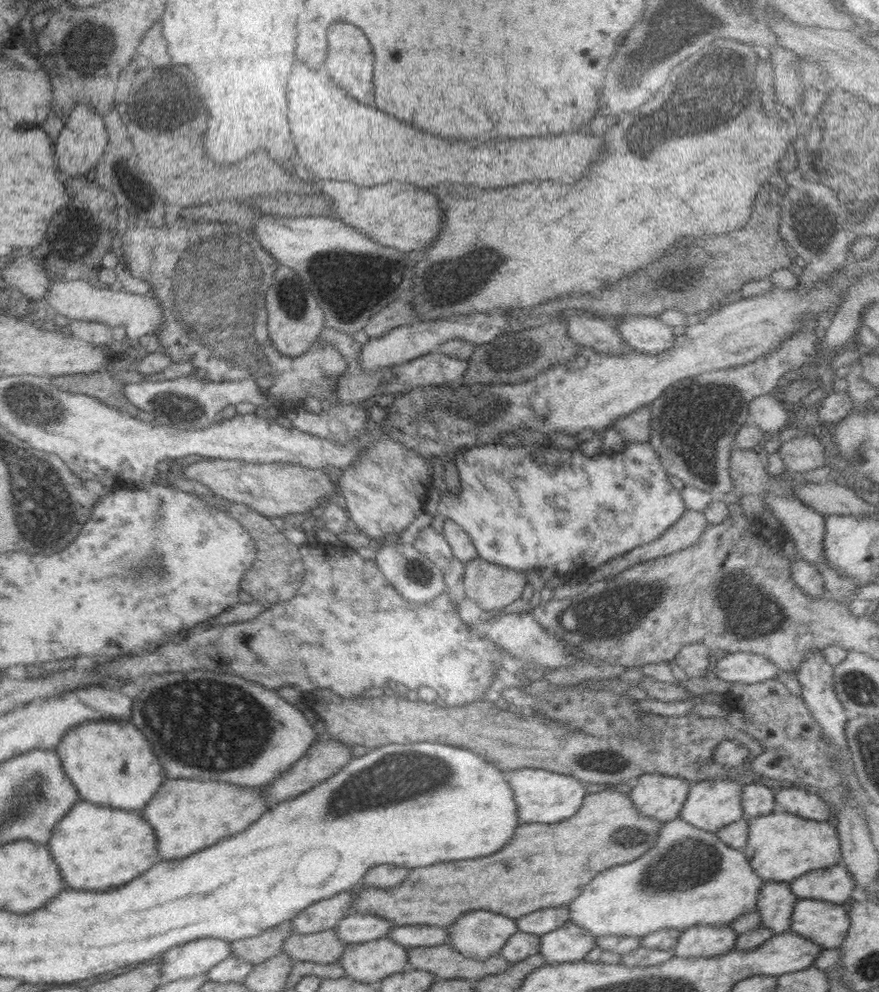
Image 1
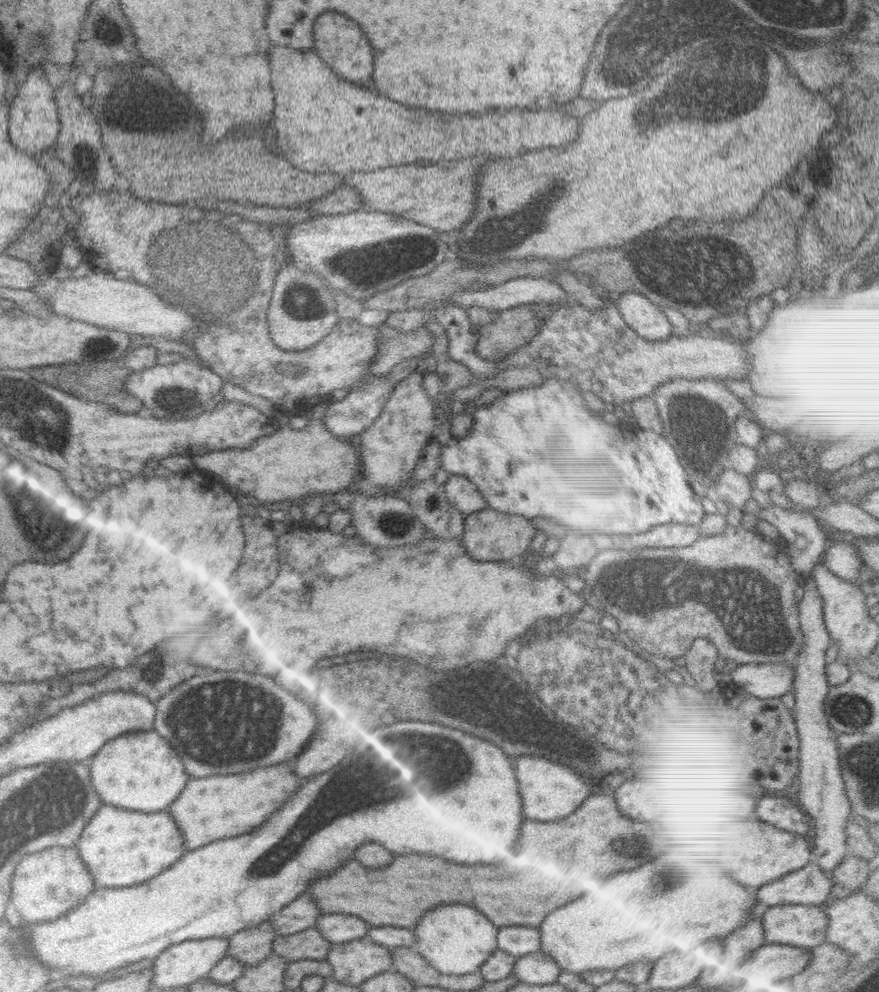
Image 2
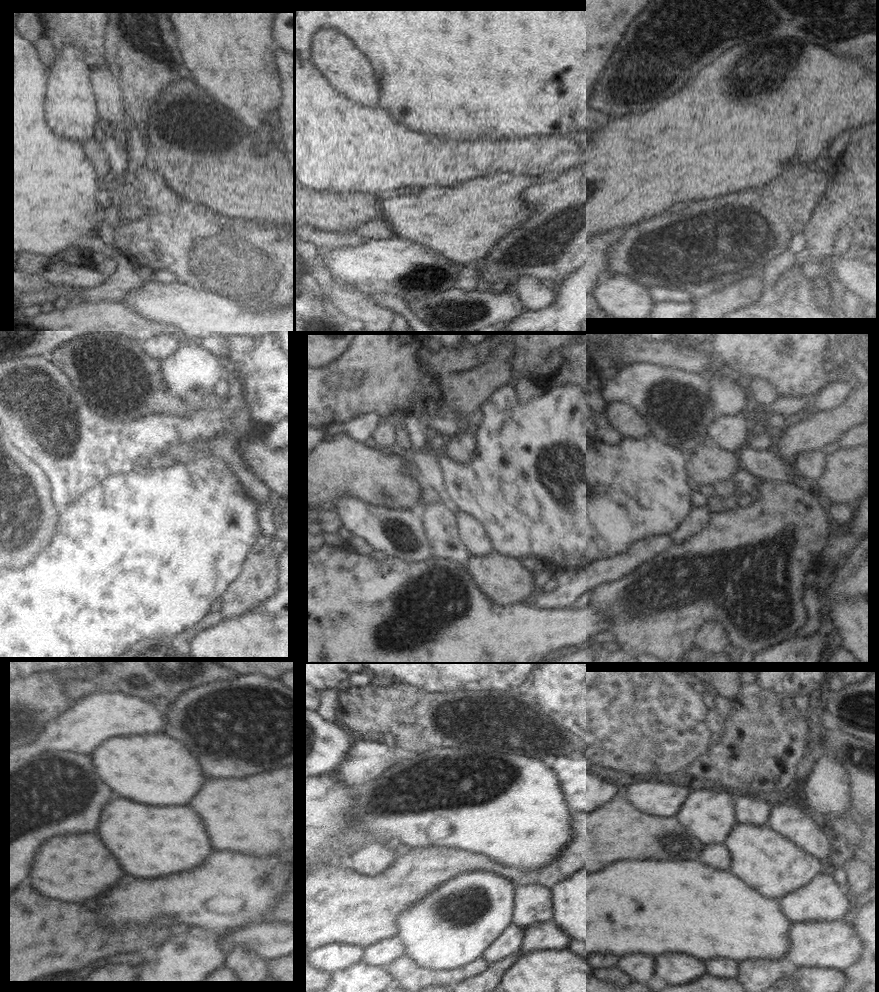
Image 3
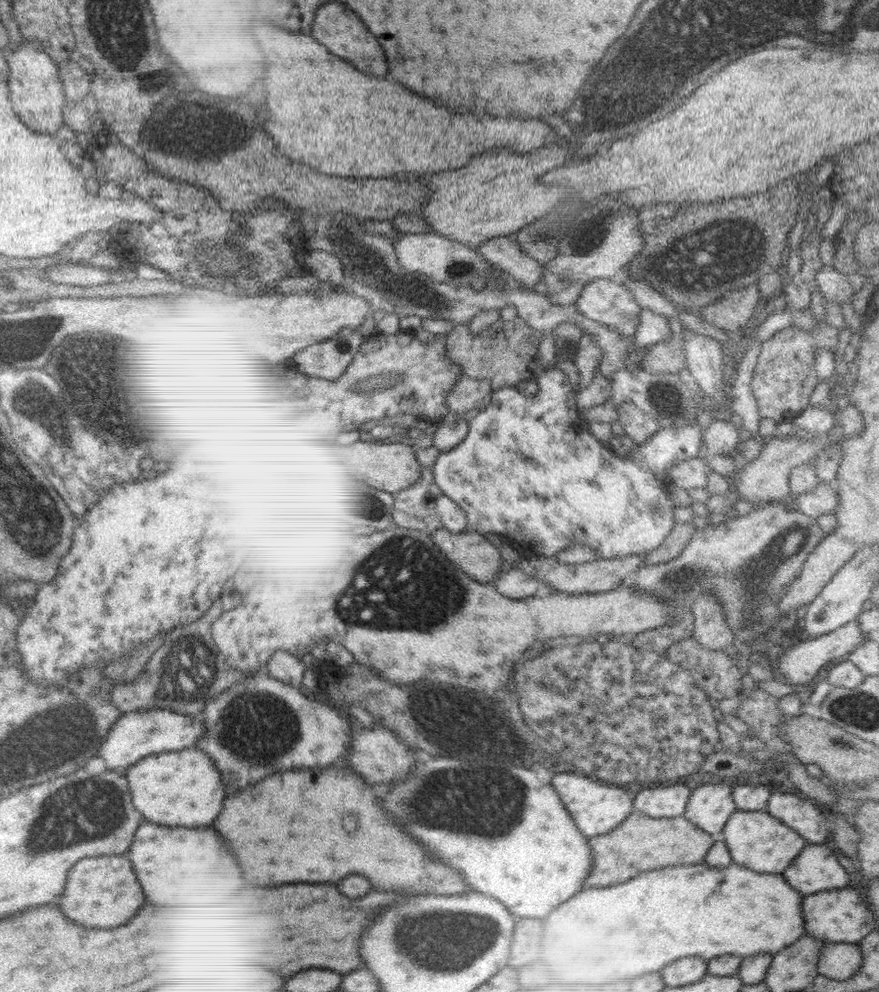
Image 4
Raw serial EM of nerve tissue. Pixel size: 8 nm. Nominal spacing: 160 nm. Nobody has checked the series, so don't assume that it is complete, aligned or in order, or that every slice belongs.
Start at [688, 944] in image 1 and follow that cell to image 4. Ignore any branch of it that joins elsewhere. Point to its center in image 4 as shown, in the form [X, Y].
[680, 972]

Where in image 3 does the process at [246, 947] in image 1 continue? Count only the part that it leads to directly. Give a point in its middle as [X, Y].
[251, 969]

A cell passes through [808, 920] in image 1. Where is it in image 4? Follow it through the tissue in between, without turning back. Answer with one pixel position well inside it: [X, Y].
[840, 915]

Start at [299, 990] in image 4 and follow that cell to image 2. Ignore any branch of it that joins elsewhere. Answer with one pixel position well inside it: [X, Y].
[336, 928]

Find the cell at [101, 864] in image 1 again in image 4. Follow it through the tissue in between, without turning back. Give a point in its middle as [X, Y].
[172, 867]

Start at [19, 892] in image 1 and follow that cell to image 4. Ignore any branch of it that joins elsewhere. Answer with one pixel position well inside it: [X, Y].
[106, 892]

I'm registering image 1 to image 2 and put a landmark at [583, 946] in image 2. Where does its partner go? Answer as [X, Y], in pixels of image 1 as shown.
[602, 925]

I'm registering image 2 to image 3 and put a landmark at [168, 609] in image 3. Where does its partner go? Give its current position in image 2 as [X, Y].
[193, 596]

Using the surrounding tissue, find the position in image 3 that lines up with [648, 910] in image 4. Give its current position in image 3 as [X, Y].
[637, 901]

